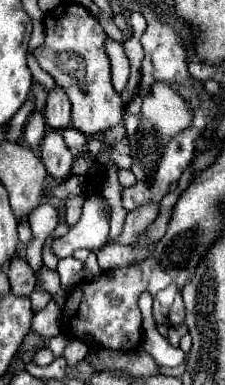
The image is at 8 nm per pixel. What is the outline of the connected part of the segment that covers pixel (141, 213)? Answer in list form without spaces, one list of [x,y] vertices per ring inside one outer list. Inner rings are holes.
[[[146,204],[134,212],[128,212],[124,228],[114,242],[122,246],[132,246],[140,238],[140,234],[154,222],[158,210],[160,210],[160,204]]]

